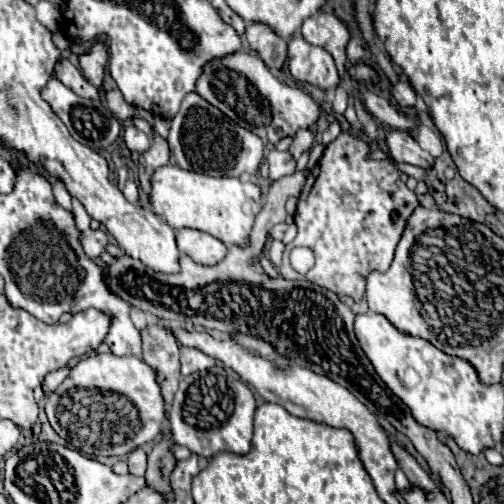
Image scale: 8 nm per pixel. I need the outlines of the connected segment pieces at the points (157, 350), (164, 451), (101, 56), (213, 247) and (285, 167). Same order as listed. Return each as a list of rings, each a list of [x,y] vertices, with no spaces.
[[[151,324],[141,332],[143,338],[143,360],[155,368],[159,376],[159,384],[163,388],[165,408],[171,408],[173,394],[177,392],[177,384],[181,380],[181,364],[179,364],[179,344],[167,328],[159,328]]]
[[[165,430],[165,438],[159,440],[153,450],[149,452],[149,466],[147,466],[147,474],[145,474],[145,480],[147,480],[147,486],[163,492],[163,494],[171,494],[171,490],[167,488],[169,484],[169,472],[171,468],[175,466],[175,458],[171,456],[171,436],[169,432]]]
[[[95,42],[87,54],[79,56],[79,64],[81,64],[85,78],[95,86],[101,86],[105,62],[107,62],[107,52],[105,52],[105,46],[101,42]]]
[[[183,228],[177,232],[177,248],[203,266],[219,264],[227,254],[227,246],[221,240],[191,228]]]
[[[269,150],[269,156],[267,156],[267,162],[269,162],[269,176],[271,180],[279,180],[283,176],[289,176],[295,172],[295,158],[291,156],[289,150],[285,152],[279,152],[279,150]]]

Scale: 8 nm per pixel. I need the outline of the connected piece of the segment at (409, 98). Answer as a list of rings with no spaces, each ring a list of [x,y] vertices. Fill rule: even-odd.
[[[395,82],[391,86],[391,94],[401,106],[415,106],[415,90],[409,82]]]

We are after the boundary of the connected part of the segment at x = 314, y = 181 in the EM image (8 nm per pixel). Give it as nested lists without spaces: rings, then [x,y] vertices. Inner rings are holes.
[[[341,132],[323,152],[321,160],[307,174],[307,182],[301,190],[295,224],[297,236],[291,244],[285,246],[283,260],[279,272],[285,280],[309,280],[317,286],[323,286],[331,292],[341,292],[351,296],[355,302],[365,298],[365,284],[371,272],[387,272],[393,262],[397,242],[403,236],[409,216],[419,208],[419,200],[413,190],[409,190],[401,178],[399,170],[391,162],[377,162],[371,158],[371,148],[359,136],[351,132]],[[295,246],[309,246],[315,252],[315,266],[307,274],[299,274],[293,270],[289,262],[289,254]]]

